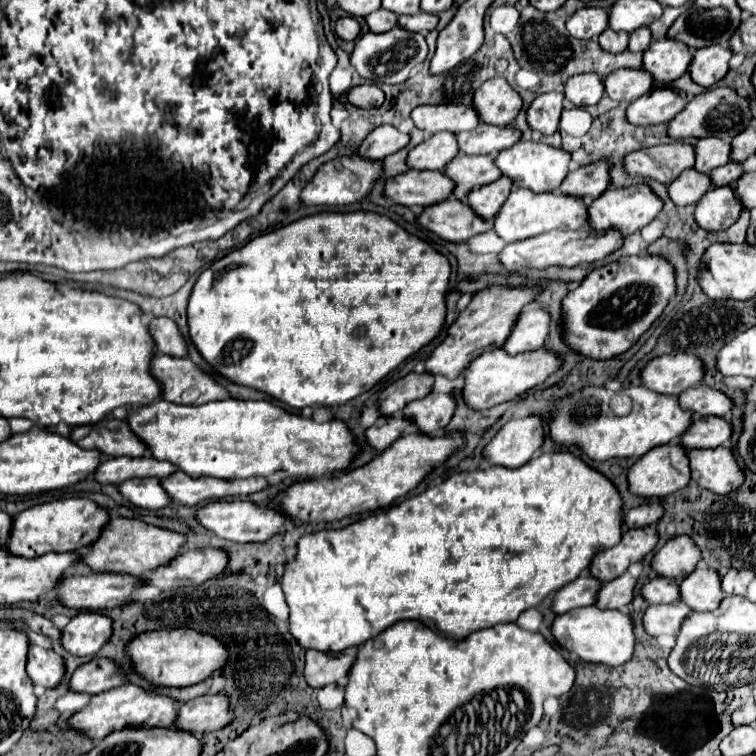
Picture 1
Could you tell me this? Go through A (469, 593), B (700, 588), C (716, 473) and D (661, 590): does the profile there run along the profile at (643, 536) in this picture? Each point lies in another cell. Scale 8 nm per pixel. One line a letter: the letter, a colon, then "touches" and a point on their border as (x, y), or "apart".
A: touches (606, 548)
B: apart
C: apart
D: apart

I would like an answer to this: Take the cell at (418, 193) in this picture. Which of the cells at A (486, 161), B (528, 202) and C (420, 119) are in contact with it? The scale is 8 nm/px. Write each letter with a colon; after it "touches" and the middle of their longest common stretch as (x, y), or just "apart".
A: touches (452, 179)
B: apart
C: apart

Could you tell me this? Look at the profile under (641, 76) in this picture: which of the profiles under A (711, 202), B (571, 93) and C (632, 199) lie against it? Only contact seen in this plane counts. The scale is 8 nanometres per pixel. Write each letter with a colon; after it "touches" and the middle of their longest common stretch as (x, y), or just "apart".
A: apart
B: touches (603, 86)
C: apart

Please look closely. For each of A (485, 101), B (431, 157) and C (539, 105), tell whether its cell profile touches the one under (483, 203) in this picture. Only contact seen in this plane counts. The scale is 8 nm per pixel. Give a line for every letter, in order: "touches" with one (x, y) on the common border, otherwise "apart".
A: apart
B: apart
C: apart

